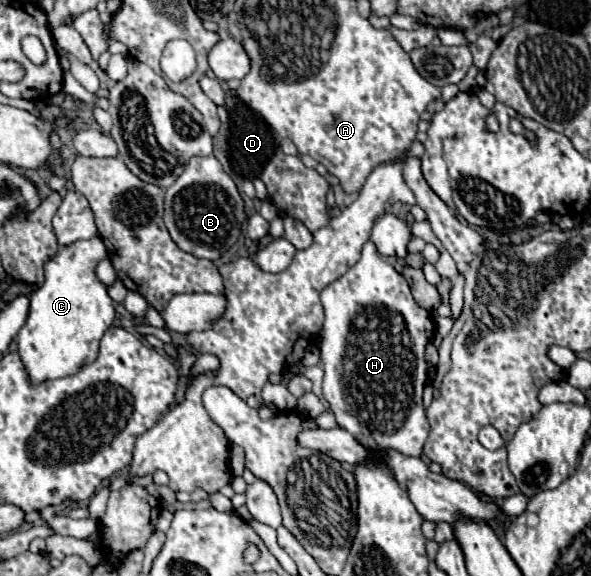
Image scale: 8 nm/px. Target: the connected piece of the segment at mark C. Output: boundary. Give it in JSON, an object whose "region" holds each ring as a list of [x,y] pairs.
{"region":[[[95,236],[61,246],[57,254],[45,262],[45,282],[31,294],[27,320],[17,334],[19,354],[33,384],[77,374],[97,358],[99,340],[115,318],[107,286],[95,276],[95,266],[105,258],[105,244]]]}

